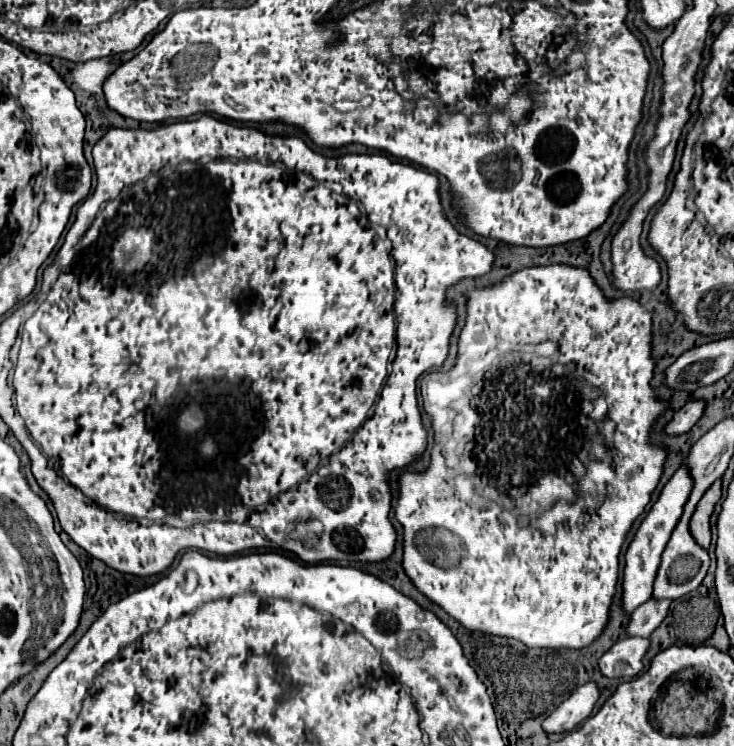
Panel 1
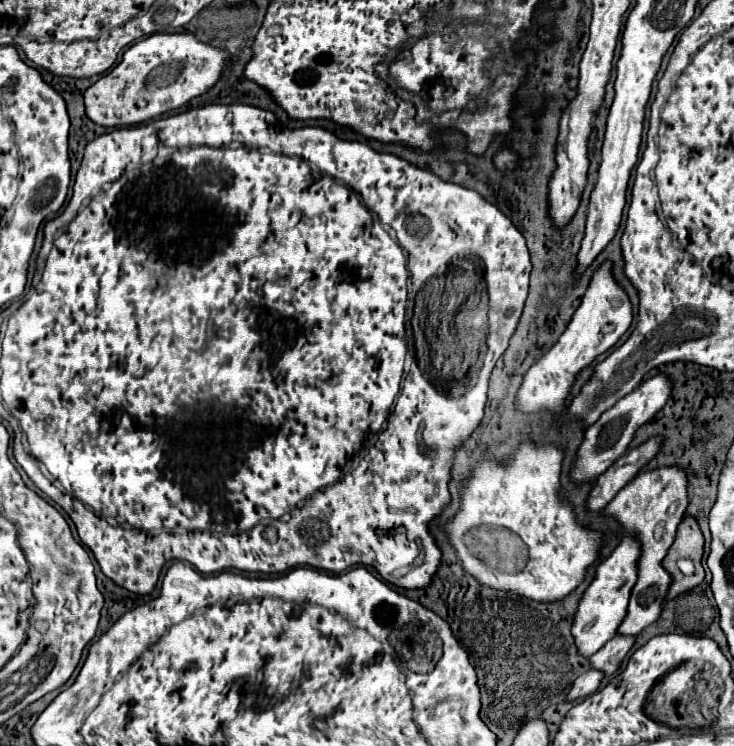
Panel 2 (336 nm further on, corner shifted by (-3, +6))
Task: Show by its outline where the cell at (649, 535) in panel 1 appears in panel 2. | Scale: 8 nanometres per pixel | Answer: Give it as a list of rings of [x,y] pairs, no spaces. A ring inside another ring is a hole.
[[[623,536],[619,546],[597,566],[595,578],[589,584],[589,588],[583,592],[577,612],[573,616],[571,632],[577,644],[577,652],[581,652],[581,656],[587,656],[587,658],[593,656],[601,646],[605,646],[605,642],[609,642],[615,636],[627,612],[629,592],[637,580],[639,554],[641,554],[639,542],[633,536]]]

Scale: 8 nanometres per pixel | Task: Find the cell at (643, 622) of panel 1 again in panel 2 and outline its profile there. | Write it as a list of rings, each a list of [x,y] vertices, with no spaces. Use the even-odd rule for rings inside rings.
[[[615,636],[613,640],[609,640],[609,642],[605,644],[605,648],[601,648],[599,652],[595,652],[595,654],[589,658],[591,668],[601,670],[603,676],[607,676],[607,678],[613,676],[613,674],[619,670],[621,662],[625,660],[627,652],[631,650],[633,642],[635,642],[633,636]]]

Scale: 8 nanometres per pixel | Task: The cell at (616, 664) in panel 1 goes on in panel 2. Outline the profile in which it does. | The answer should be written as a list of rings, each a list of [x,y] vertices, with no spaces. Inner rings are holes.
[[[589,670],[589,672],[581,674],[581,676],[573,682],[573,686],[571,686],[571,690],[567,692],[565,698],[567,698],[567,700],[585,698],[585,696],[589,696],[589,694],[593,694],[593,692],[599,690],[601,680],[603,680],[603,674],[601,674],[599,670]]]

